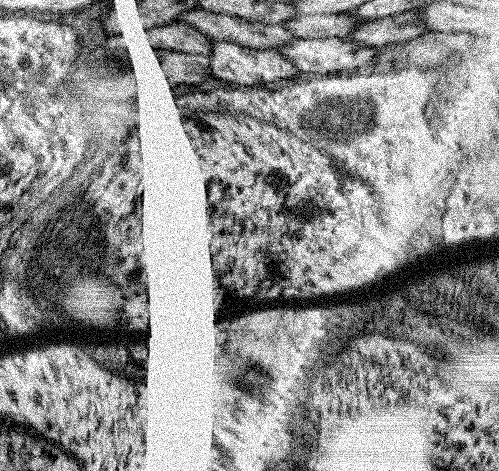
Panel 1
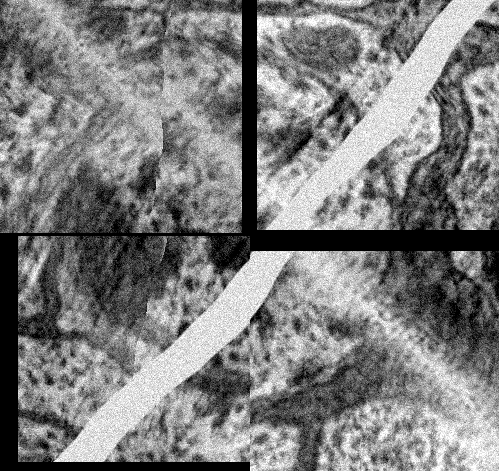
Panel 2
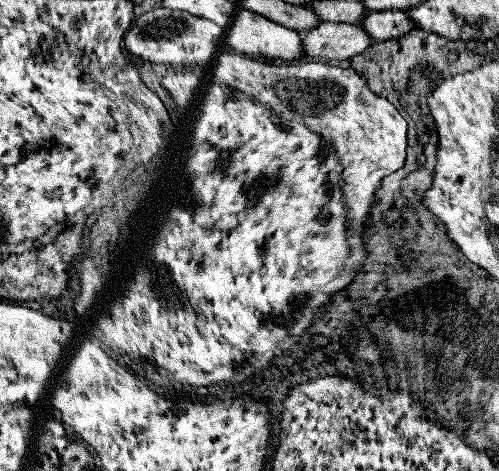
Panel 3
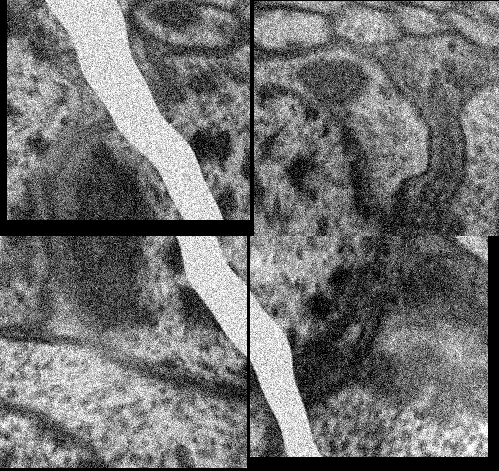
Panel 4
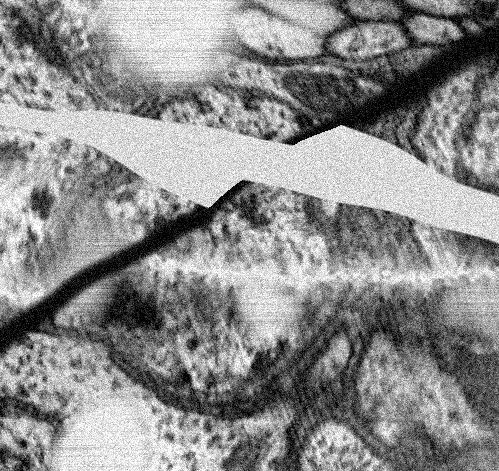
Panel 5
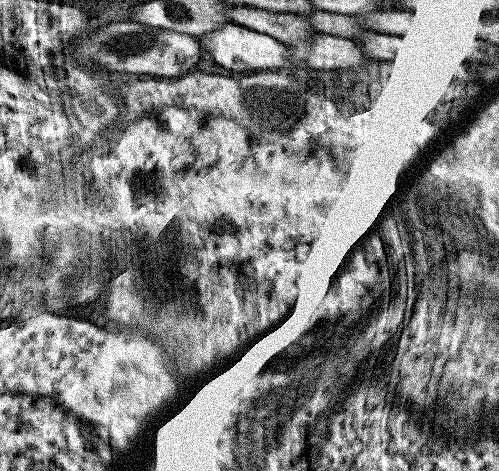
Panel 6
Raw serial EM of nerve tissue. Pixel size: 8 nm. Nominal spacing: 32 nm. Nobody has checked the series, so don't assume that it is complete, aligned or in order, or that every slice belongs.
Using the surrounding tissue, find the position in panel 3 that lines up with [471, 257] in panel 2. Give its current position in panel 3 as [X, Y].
[480, 248]

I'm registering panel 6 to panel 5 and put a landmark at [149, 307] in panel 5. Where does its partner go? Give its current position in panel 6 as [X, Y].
[194, 289]

